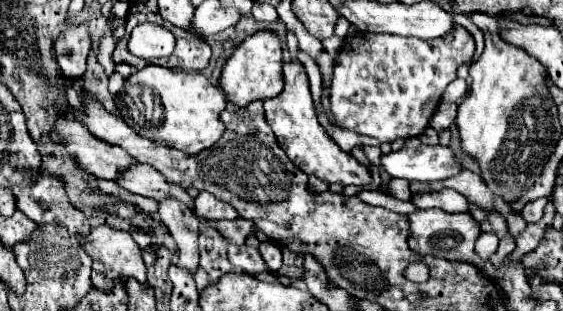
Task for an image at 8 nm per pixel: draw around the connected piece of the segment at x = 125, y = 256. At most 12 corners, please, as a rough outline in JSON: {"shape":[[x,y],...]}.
{"shape":[[108,225],[80,239],[92,257],[92,285],[116,277],[146,281],[142,251],[126,231]]}

